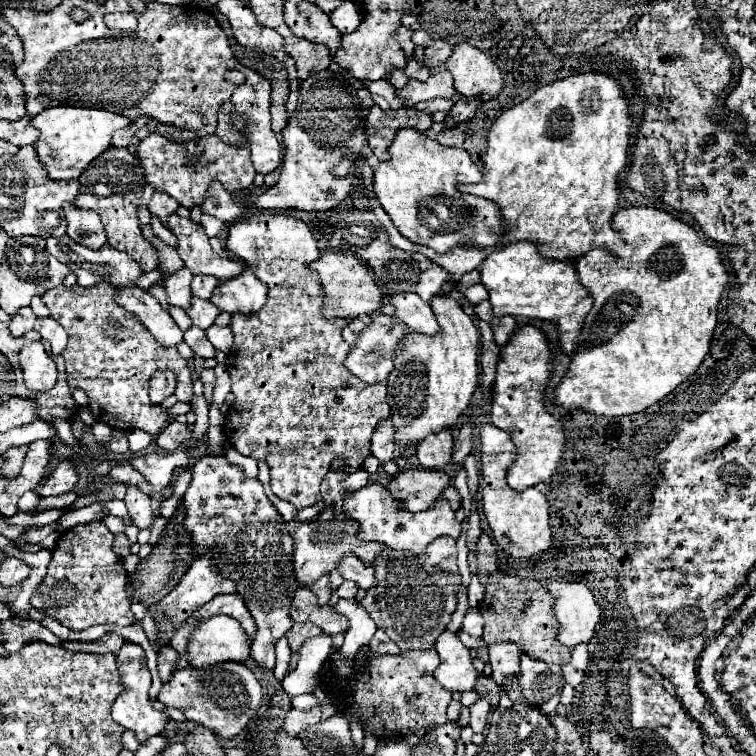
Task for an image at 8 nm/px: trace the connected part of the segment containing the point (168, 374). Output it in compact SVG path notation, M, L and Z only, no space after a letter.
M156 371L156 375L150 379L152 403L164 401L168 395L174 393L174 387L176 387L176 375L172 371Z

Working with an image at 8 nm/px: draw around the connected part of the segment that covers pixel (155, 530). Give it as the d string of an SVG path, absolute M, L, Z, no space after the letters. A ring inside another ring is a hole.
M158 515L154 524L151 528L151 534L149 538L149 543L154 546L158 543L158 539L160 538L160 533L164 531L164 527L166 527L166 519L161 515Z

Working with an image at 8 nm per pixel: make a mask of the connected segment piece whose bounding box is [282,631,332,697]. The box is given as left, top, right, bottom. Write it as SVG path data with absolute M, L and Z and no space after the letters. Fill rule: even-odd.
M326 631L312 637L310 643L302 643L302 647L298 651L300 659L298 659L296 669L290 671L282 681L284 691L290 697L312 693L318 685L320 667L322 667L324 659L328 659L330 651L332 651L332 635L328 635Z

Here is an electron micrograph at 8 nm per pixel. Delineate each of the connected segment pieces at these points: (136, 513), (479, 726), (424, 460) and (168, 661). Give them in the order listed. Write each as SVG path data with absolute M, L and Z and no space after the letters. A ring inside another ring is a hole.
M130 485L130 491L126 491L124 497L128 515L132 517L134 525L138 529L146 529L152 523L152 501L146 493L142 493L136 485Z
M478 699L470 707L470 727L474 733L482 733L486 729L486 719L490 713L490 703L486 699Z
M440 431L436 435L428 435L422 443L416 445L418 463L424 469L444 469L452 461L454 453L454 437L450 431Z
M164 647L160 653L158 653L158 673L160 673L160 679L166 683L170 677L172 677L172 671L176 669L176 661L178 661L178 653L170 647Z

